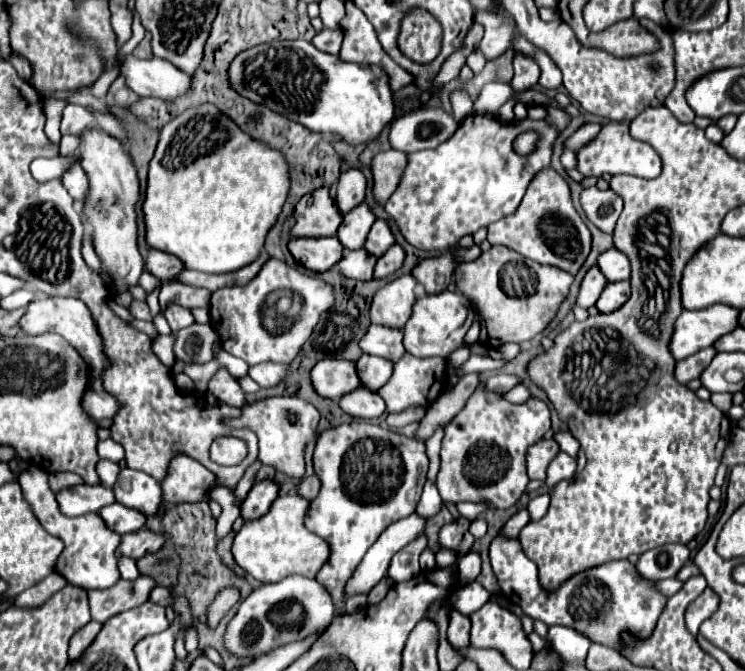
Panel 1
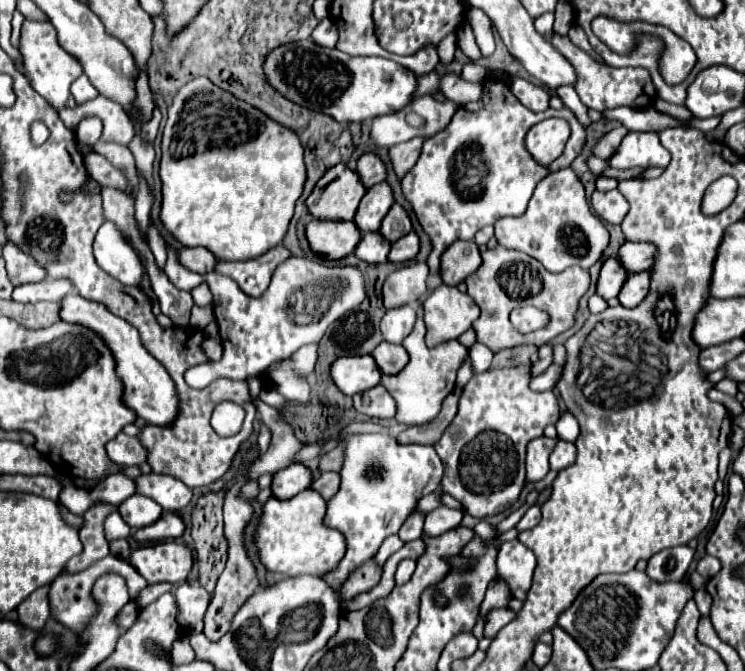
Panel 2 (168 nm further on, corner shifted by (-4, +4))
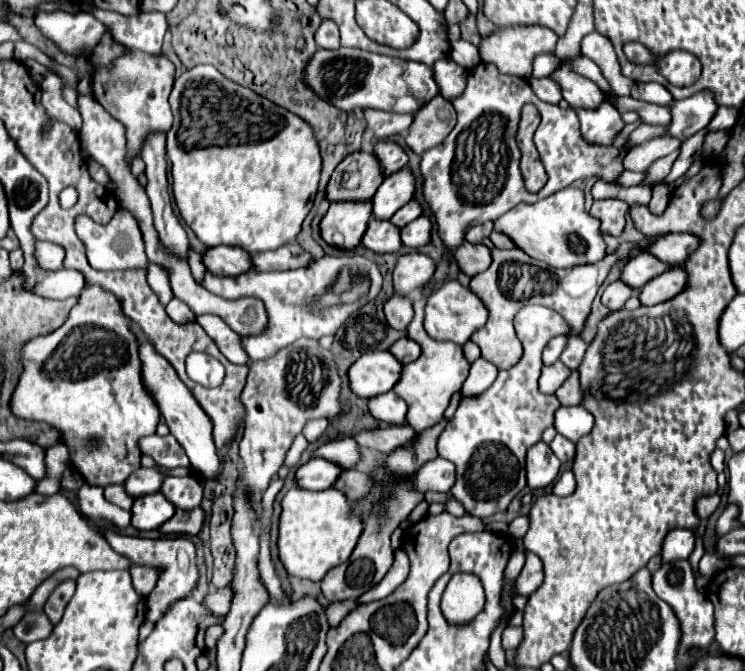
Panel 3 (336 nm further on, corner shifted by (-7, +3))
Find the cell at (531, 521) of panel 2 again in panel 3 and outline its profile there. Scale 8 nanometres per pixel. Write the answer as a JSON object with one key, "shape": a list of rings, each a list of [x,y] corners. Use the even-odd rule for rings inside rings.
{"shape":[[[522,515],[522,517],[516,517],[510,525],[510,533],[514,535],[514,537],[518,537],[518,539],[522,539],[524,535],[526,535],[526,531],[528,531],[528,517],[526,515]]]}

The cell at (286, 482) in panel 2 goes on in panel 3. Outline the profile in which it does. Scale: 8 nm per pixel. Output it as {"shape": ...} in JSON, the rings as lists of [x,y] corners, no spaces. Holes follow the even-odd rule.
{"shape":[[[316,457],[298,469],[296,483],[304,489],[310,489],[310,491],[324,491],[336,483],[340,473],[342,473],[340,465],[330,463],[322,457]]]}

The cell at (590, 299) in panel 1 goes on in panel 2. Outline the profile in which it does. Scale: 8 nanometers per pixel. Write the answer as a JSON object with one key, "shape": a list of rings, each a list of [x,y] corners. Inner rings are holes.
{"shape":[[[607,258],[601,266],[599,278],[597,278],[597,294],[605,300],[615,298],[625,282],[627,274],[623,270],[623,266],[619,266],[617,258]]]}

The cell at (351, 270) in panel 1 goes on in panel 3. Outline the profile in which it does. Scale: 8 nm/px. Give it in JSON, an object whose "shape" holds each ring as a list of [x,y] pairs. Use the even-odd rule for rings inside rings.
{"shape":[[[372,217],[368,223],[368,229],[362,237],[362,243],[376,253],[398,251],[402,247],[400,229],[396,225],[392,225],[390,221],[380,221],[380,219]]]}

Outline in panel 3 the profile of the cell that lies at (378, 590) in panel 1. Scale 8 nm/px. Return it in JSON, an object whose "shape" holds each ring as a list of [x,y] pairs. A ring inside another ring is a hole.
{"shape":[[[340,601],[340,603],[332,603],[326,613],[328,613],[328,625],[336,627],[352,609],[356,607],[356,601]]]}

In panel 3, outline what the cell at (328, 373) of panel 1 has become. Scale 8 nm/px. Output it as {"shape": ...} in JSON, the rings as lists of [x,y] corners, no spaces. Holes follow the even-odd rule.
{"shape":[[[378,351],[362,355],[348,371],[350,387],[360,397],[376,397],[388,393],[402,373],[402,363],[390,355],[390,351]]]}

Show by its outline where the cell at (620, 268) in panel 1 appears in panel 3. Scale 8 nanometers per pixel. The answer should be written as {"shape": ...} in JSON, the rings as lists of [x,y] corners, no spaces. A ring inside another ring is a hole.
{"shape":[[[668,233],[658,237],[646,251],[652,251],[652,255],[660,255],[660,259],[668,259],[670,263],[680,263],[686,261],[688,255],[700,247],[700,243],[700,237],[692,233]]]}

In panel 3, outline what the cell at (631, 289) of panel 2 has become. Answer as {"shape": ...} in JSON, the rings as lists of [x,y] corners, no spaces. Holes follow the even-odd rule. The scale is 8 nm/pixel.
{"shape":[[[684,269],[666,271],[666,275],[658,275],[656,279],[652,279],[652,283],[646,283],[642,287],[640,301],[644,305],[664,303],[664,299],[672,299],[678,293],[682,293],[686,287],[686,281],[688,281],[688,275]]]}

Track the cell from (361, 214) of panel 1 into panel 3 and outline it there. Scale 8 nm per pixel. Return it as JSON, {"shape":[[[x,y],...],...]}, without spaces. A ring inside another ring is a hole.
{"shape":[[[408,167],[388,175],[382,187],[372,197],[372,215],[376,219],[390,219],[400,207],[404,207],[414,197],[416,181]]]}

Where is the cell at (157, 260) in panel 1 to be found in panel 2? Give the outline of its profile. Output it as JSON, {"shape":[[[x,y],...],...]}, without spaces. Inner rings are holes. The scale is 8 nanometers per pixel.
{"shape":[[[179,248],[177,258],[187,270],[199,272],[203,276],[213,270],[213,254],[209,254],[205,248]]]}

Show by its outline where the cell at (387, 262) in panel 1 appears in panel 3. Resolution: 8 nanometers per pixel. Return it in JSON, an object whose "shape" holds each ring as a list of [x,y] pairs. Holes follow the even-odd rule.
{"shape":[[[422,215],[402,229],[402,243],[410,249],[420,249],[430,241],[430,231],[432,223],[426,215]]]}

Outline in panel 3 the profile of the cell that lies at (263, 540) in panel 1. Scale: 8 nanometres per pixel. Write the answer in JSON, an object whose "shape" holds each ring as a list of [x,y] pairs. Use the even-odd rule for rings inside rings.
{"shape":[[[294,487],[282,501],[278,535],[280,559],[292,577],[322,581],[330,567],[336,567],[350,557],[362,529],[364,525],[360,517],[352,515],[352,503],[342,491],[308,491]]]}

